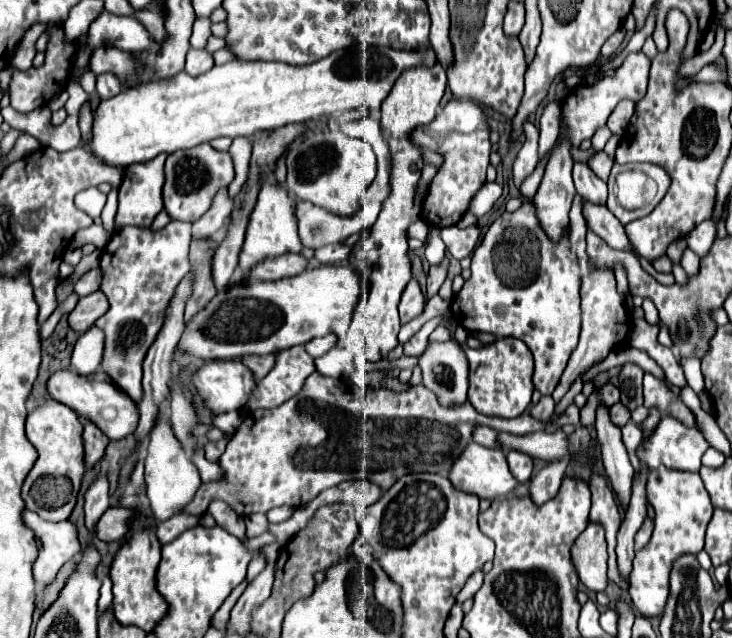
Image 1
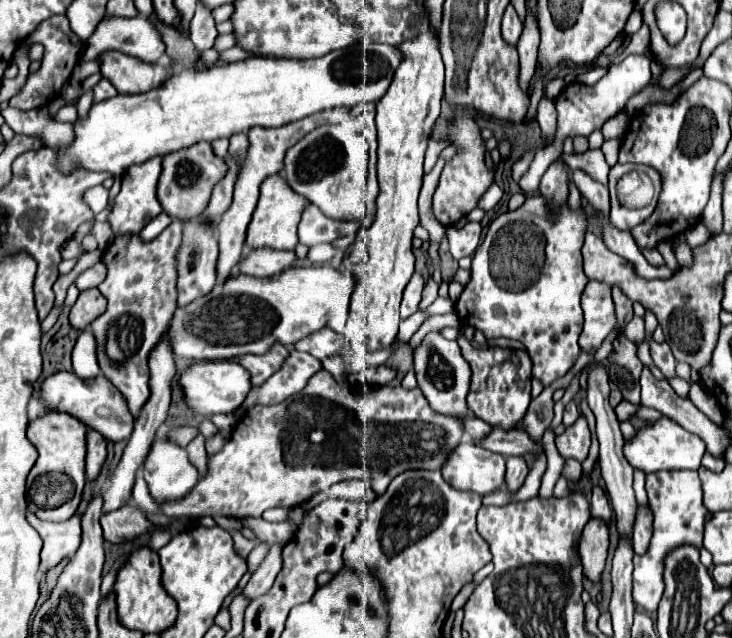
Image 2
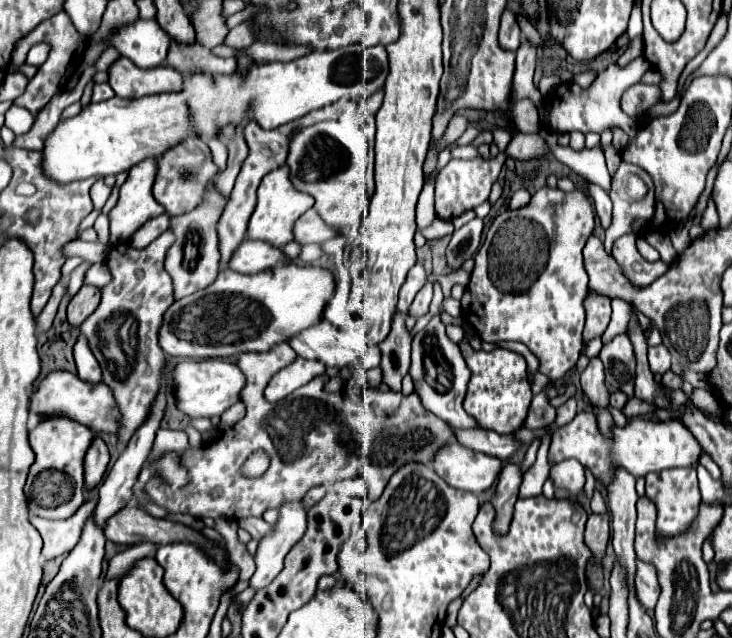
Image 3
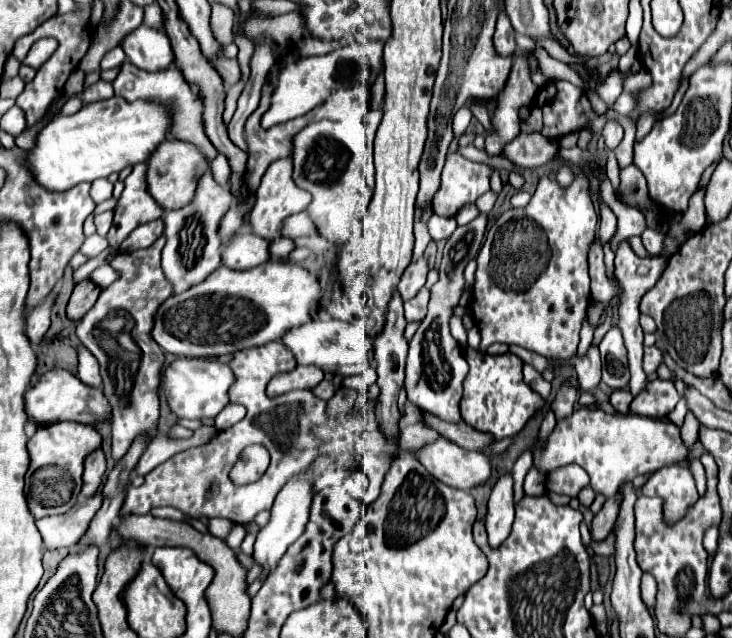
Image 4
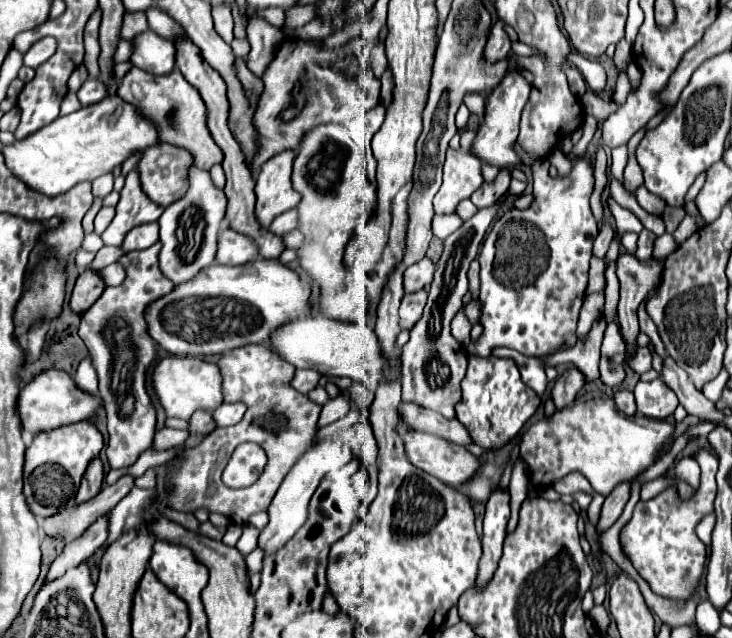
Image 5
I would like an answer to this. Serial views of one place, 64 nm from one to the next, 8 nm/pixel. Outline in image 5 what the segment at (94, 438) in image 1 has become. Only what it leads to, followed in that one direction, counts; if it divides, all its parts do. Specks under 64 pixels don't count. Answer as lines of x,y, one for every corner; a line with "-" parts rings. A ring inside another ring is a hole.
96,458
96,460
90,462
90,466
88,466
84,478
82,478
82,484
80,484
80,488
78,488
72,504
76,506
76,504
82,504
82,502
92,500
102,490
102,486
104,486
102,462
100,462
100,458

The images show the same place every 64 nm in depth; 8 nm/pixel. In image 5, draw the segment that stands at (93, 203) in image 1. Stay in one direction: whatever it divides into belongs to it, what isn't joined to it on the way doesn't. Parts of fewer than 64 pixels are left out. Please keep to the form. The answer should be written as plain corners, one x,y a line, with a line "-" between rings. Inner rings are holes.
102,174
100,180
92,182
92,192
100,198
104,198
108,192
112,192
112,182
114,182
114,174

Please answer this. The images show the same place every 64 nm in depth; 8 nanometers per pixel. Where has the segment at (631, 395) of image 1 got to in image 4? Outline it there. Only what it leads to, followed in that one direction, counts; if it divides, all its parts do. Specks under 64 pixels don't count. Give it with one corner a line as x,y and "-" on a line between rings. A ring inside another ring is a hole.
610,328
600,342
602,354
602,382
614,390
628,386
630,372
628,372
628,358
624,338
618,328

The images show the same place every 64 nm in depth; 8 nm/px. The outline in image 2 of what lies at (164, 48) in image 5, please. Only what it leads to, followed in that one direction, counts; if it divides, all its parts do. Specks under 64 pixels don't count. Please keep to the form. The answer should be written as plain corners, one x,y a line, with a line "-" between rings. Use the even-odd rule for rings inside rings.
134,16
134,18
104,18
96,32
86,40
84,44
84,54
82,60
94,60
98,54
102,54
104,50
118,50
122,54
130,54
134,58
138,58
140,62
146,64
154,64
164,56
164,42
162,42
162,34
158,32
156,24
150,18
144,16

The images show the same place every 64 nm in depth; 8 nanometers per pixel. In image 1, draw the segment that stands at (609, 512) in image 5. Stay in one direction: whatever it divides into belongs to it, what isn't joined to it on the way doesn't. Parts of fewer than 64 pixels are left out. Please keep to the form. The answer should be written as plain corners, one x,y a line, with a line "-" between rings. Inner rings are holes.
590,522
588,528
578,536
578,540
572,546
572,562
578,570
580,582
594,590
602,592
608,584
606,576
606,538
604,528
600,528
598,522

